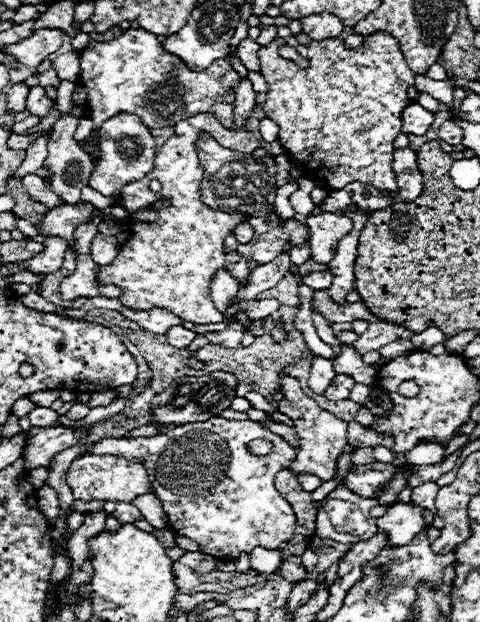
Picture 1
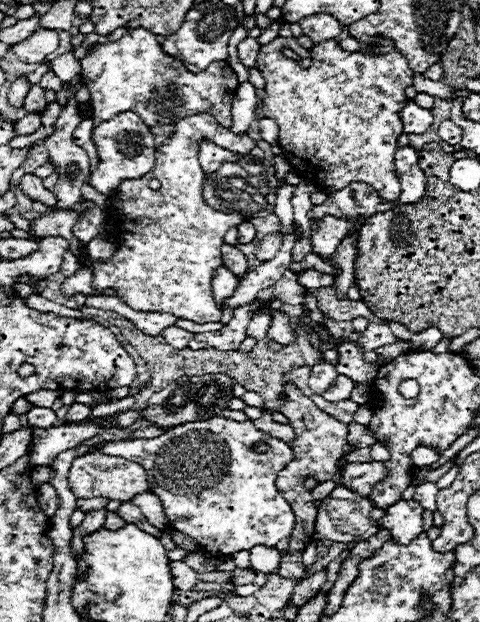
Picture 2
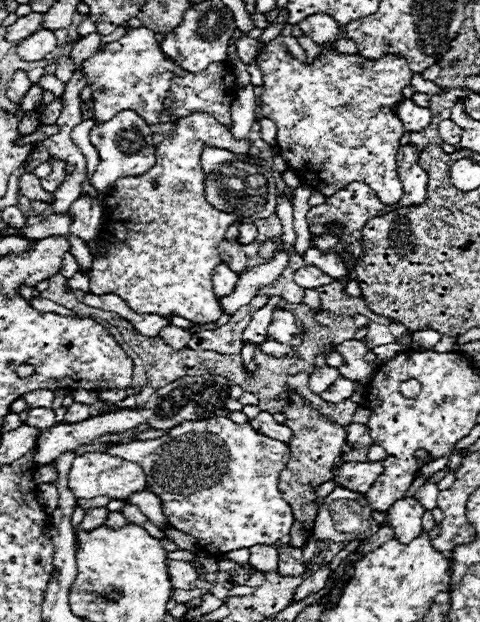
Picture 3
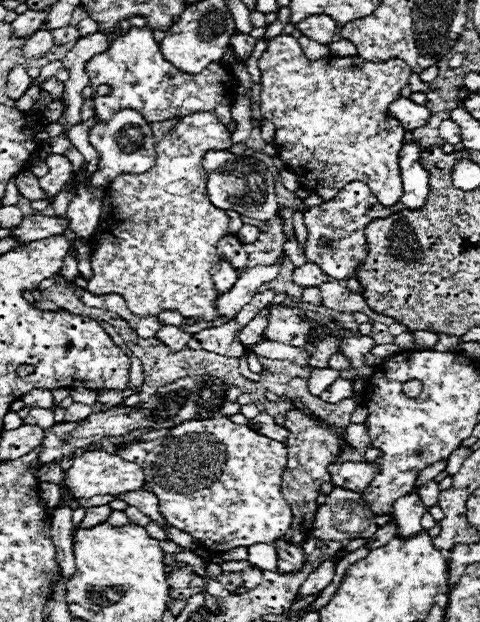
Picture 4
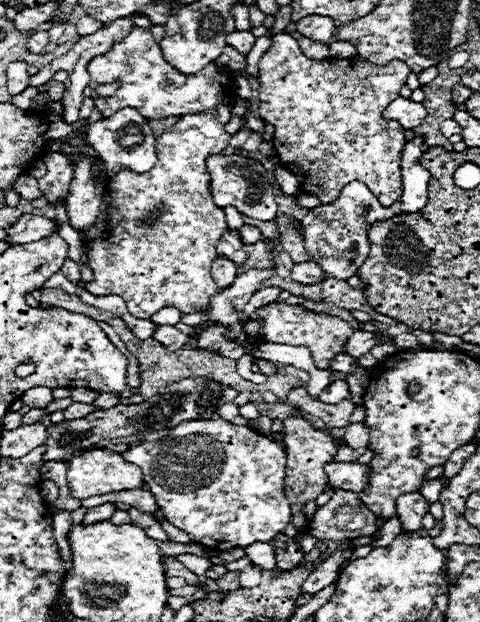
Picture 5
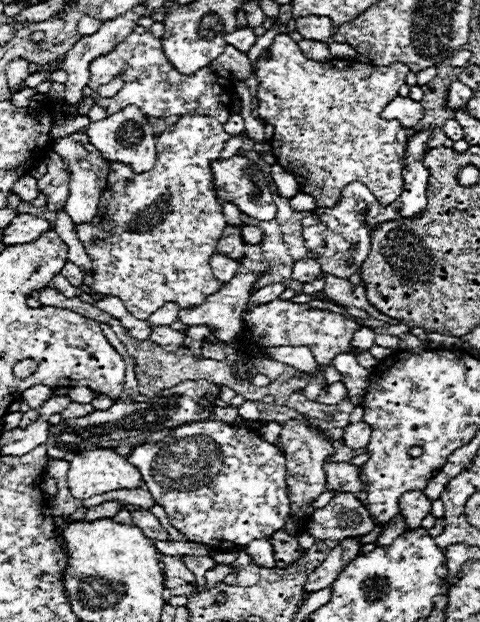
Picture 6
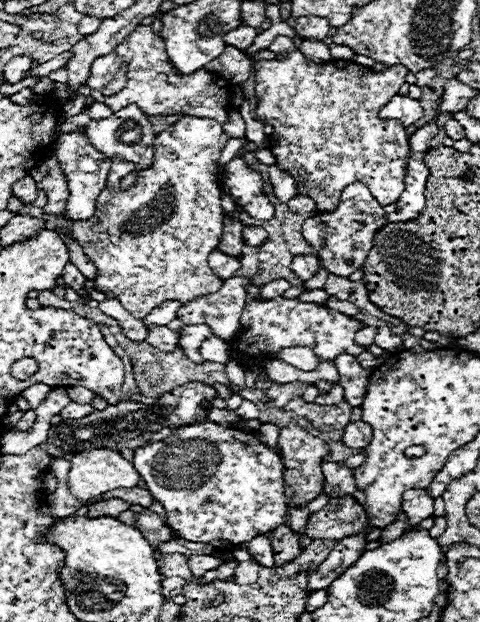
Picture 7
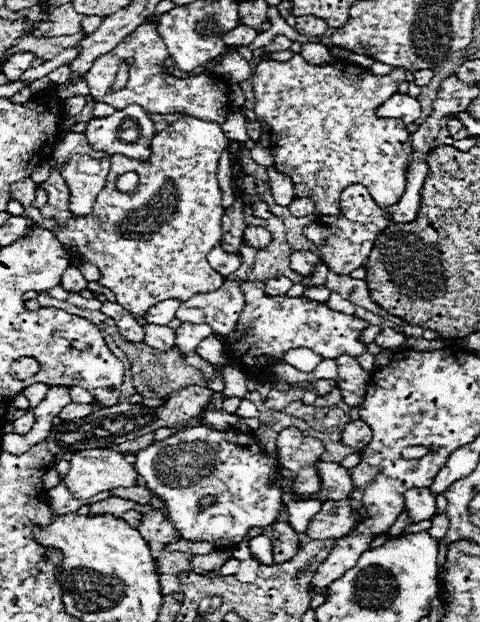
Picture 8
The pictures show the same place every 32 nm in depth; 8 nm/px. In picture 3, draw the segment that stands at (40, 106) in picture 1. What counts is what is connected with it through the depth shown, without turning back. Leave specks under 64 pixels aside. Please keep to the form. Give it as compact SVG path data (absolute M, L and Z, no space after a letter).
M34 84L34 86L30 86L30 90L26 92L26 96L24 96L22 102L18 104L18 108L24 110L24 112L30 112L32 108L36 108L36 106L40 104L40 100L42 100L42 88L40 88L38 84Z

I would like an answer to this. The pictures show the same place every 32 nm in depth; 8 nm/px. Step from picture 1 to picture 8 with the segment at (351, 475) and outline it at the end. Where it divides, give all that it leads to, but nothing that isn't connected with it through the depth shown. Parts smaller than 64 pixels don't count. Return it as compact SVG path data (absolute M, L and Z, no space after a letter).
M318 462L316 470L320 476L320 492L312 494L312 496L298 496L298 494L294 494L294 488L292 488L292 494L290 494L292 500L310 498L310 500L322 500L322 502L328 502L328 500L338 502L338 500L344 500L352 492L352 482L350 482L348 470L342 468L340 464Z

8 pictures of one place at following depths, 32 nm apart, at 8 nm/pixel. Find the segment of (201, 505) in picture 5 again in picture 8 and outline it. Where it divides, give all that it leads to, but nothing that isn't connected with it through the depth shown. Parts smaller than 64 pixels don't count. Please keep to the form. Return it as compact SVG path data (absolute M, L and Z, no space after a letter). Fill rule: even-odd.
M204 424L178 430L174 436L162 440L162 442L154 442L152 446L148 446L136 454L138 476L146 482L146 486L154 494L158 494L166 502L168 518L182 532L182 538L186 538L186 540L208 540L216 548L238 544L246 536L248 528L270 526L278 520L278 516L284 508L282 488L280 486L268 488L268 480L278 466L280 466L278 460L270 458L270 454L264 452L264 448L258 444L258 440L254 436L244 434L244 432L236 432L236 430L216 432ZM208 494L218 496L218 502L212 508L200 512L198 500L208 496Z

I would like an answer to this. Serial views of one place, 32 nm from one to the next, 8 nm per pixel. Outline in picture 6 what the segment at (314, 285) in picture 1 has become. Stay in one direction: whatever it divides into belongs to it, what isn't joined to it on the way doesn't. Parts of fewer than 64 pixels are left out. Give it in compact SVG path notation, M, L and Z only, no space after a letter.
M304 258L304 260L296 260L292 266L292 278L306 284L316 280L322 274L320 264L314 258Z

